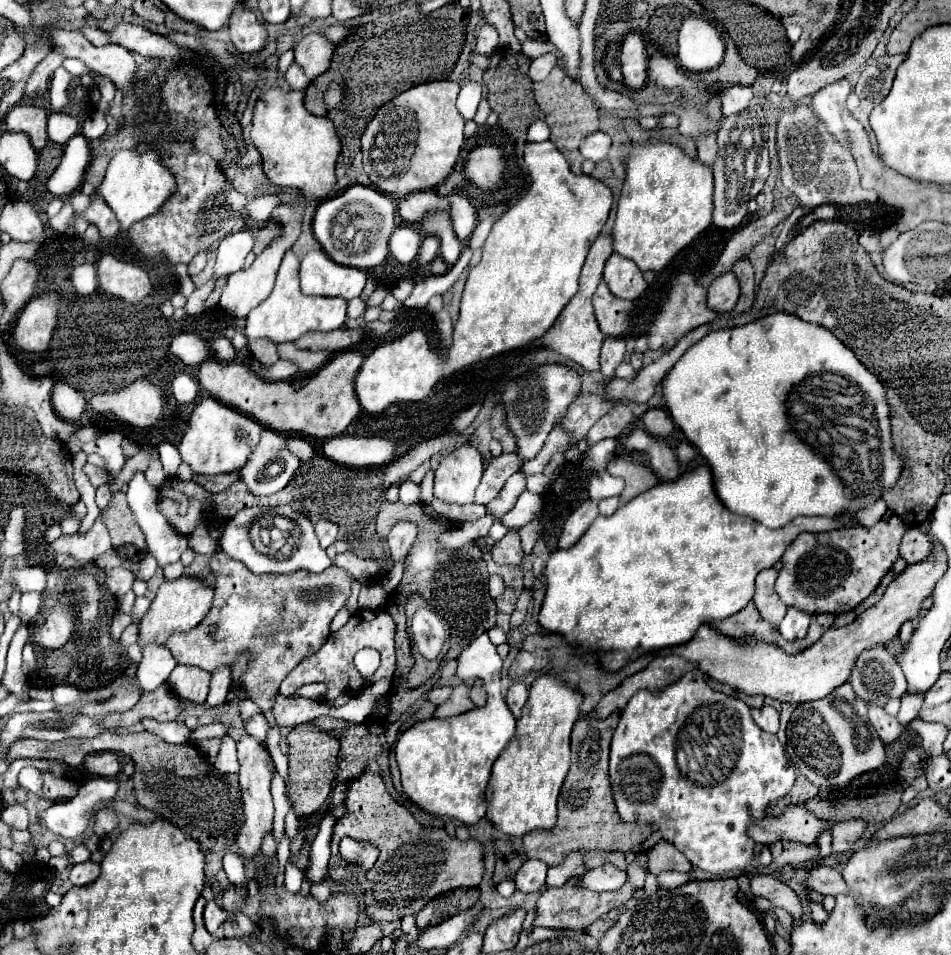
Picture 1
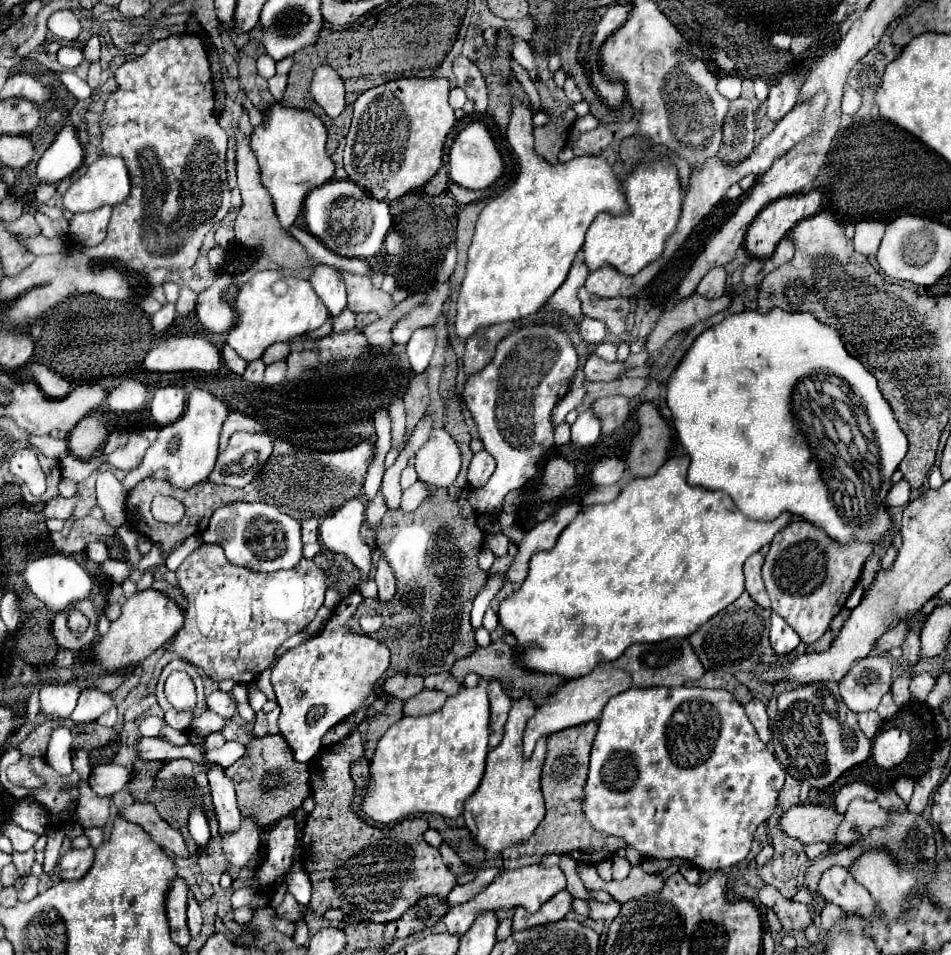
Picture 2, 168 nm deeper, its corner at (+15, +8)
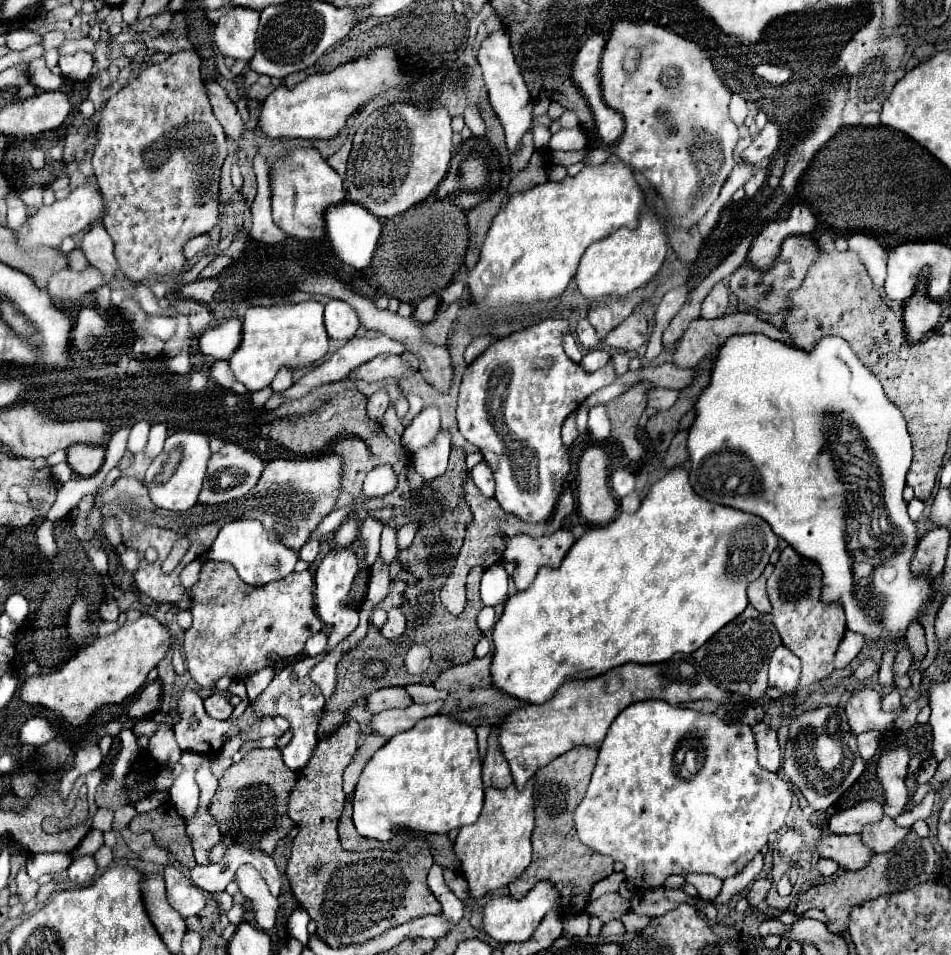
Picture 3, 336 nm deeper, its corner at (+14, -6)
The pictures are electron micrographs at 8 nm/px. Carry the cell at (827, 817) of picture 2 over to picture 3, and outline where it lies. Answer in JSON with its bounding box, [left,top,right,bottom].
[816,834,874,870]

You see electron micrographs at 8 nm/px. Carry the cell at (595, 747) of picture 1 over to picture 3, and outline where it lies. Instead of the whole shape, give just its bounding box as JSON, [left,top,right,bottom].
[508,746,614,918]

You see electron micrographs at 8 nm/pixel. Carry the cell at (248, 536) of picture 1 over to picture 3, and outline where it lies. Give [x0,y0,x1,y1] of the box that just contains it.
[208,520,298,586]

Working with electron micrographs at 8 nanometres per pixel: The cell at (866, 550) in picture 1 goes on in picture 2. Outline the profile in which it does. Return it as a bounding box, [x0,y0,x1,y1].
[763,520,873,642]

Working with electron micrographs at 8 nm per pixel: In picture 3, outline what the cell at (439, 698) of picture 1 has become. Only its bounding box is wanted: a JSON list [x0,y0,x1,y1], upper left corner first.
[366,688,412,714]

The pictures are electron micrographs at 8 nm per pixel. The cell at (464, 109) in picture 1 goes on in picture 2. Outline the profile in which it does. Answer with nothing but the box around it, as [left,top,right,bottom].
[449,86,467,110]

